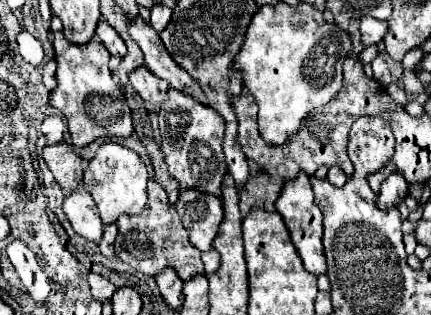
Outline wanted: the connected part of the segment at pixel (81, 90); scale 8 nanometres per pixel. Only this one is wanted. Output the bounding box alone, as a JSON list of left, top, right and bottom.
[50,16,132,146]

